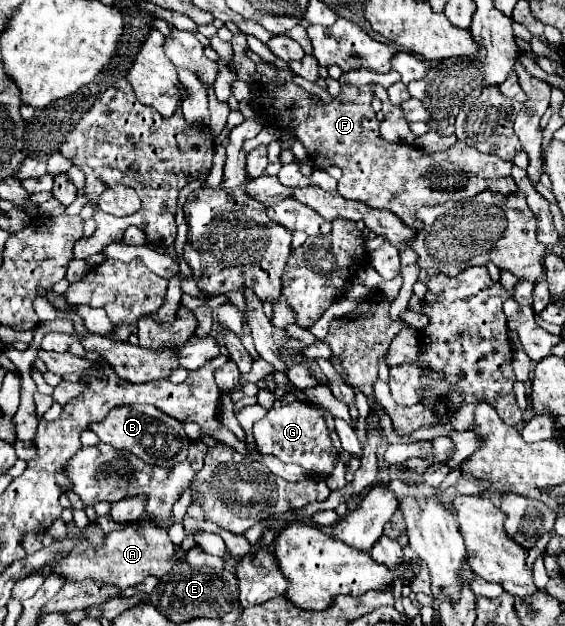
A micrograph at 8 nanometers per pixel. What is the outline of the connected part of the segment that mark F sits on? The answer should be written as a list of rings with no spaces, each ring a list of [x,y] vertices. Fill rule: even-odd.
[[[275,79],[257,85],[257,115],[263,125],[295,135],[317,169],[329,165],[341,167],[343,177],[337,191],[343,197],[363,201],[369,207],[387,209],[411,229],[423,227],[423,223],[415,219],[415,213],[425,205],[435,207],[449,199],[471,199],[485,189],[501,195],[517,193],[517,185],[511,177],[513,161],[481,153],[463,141],[439,153],[425,153],[415,145],[385,141],[379,133],[375,111],[371,109],[373,91],[369,85],[341,85],[341,93],[329,103],[315,103],[291,81],[279,83]]]

